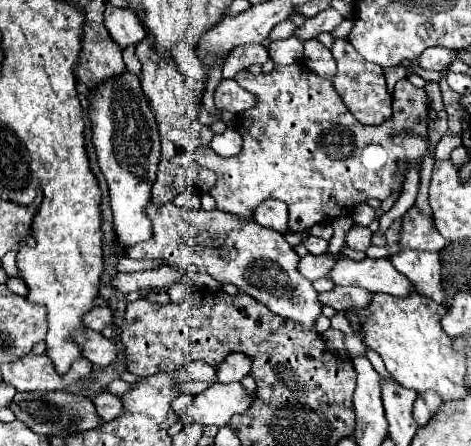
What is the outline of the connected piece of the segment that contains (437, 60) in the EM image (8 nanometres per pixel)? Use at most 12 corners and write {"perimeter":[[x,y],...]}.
{"perimeter":[[430,47],[418,57],[428,71],[442,71],[452,51]]}

